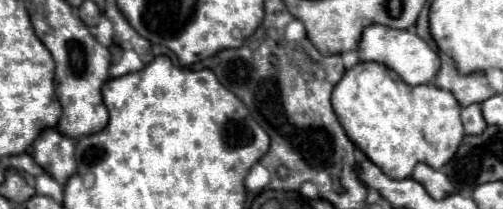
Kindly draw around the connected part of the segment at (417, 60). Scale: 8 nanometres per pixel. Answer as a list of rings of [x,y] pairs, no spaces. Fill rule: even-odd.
[[[387,25],[365,27],[359,47],[357,47],[357,55],[359,55],[359,61],[387,63],[387,67],[391,67],[407,85],[431,83],[439,69],[437,53],[423,39],[419,39],[415,31],[399,31],[399,29],[391,29]]]

